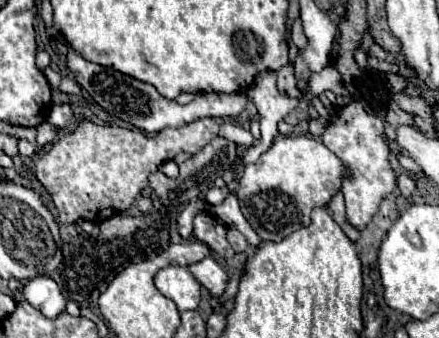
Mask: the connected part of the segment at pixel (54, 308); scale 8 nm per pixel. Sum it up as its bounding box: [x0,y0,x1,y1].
[23,276,65,318]

